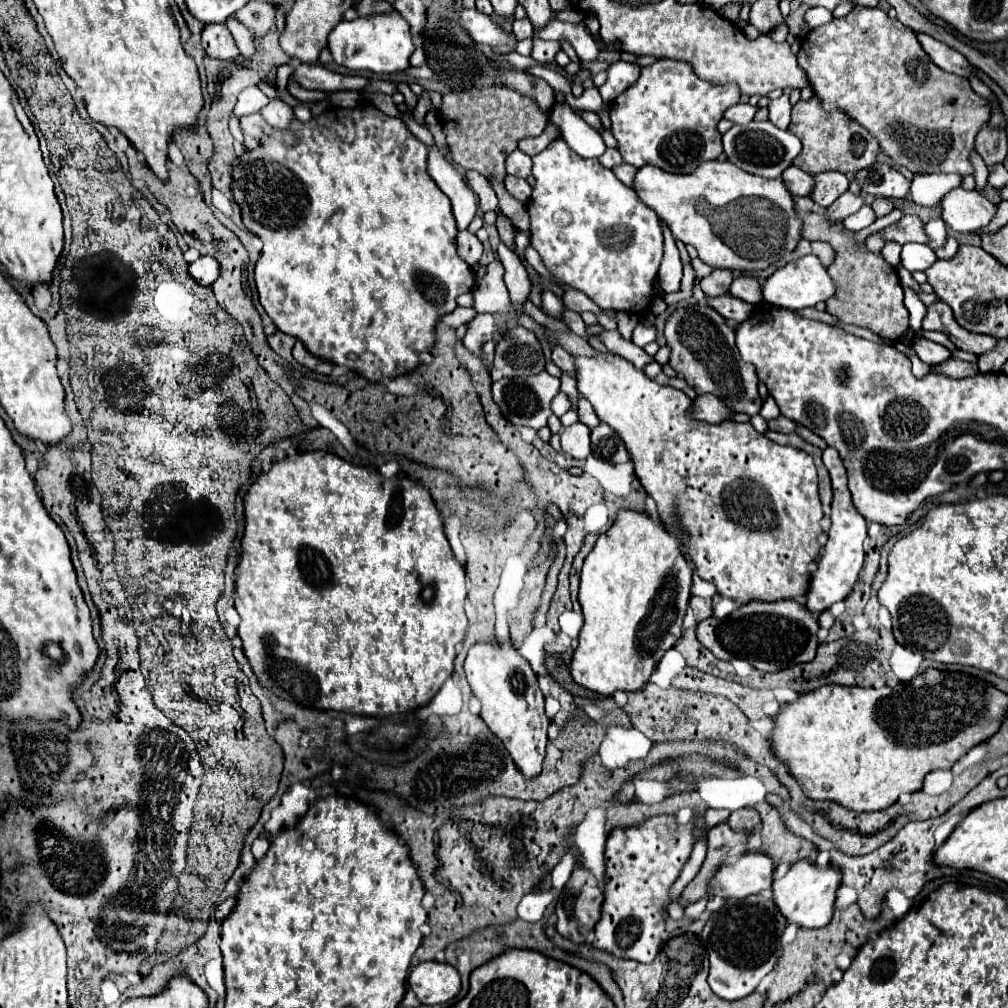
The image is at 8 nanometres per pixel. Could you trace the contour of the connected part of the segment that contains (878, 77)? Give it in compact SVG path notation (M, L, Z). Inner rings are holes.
M854 8L848 16L834 18L830 24L810 30L802 42L802 56L798 56L798 64L806 70L814 94L822 100L824 108L832 110L838 106L846 110L878 138L880 150L900 166L914 174L972 174L968 156L974 150L978 130L990 118L986 98L978 96L966 78L942 72L926 56L926 52L922 52L914 32L898 20L890 20L882 8Z

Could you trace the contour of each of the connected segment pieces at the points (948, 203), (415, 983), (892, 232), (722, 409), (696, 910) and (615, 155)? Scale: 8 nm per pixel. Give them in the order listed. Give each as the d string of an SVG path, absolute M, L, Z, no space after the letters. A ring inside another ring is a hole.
M954 188L940 200L942 220L958 232L976 232L980 228L986 228L998 206L986 200L976 190L964 190Z
M420 962L412 968L408 984L422 1004L442 1004L460 992L458 970L442 962Z
M904 216L898 224L892 224L890 228L882 230L882 236L886 236L886 240L894 240L898 244L906 244L906 242L928 244L930 242L924 222L918 216Z
M702 394L694 400L692 406L692 416L710 424L720 424L724 420L730 420L730 416L734 414L732 408L728 408L718 396L714 394Z
M700 898L698 902L694 902L694 904L690 904L690 906L686 908L686 916L688 916L690 920L700 918L702 910L706 910L706 904L708 904L708 898Z
M610 148L600 156L600 162L602 162L602 166L606 166L606 168L616 168L616 166L624 164L620 152L618 152L618 150L610 150Z

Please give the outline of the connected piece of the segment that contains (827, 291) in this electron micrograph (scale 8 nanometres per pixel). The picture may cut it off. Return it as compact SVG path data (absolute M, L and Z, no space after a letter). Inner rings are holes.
M808 254L808 256L802 256L802 258L794 260L794 262L788 262L784 268L776 270L764 282L762 294L764 294L764 300L768 304L772 304L772 306L788 308L788 310L802 310L802 308L816 306L818 302L824 302L830 296L834 296L836 294L836 284L830 278L826 266L820 262L820 258L814 256L814 254Z

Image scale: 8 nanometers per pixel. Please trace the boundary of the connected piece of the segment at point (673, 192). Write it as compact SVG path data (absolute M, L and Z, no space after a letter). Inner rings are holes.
M720 160L702 162L692 174L670 174L656 166L642 166L634 180L634 192L650 206L672 230L674 238L692 244L698 250L698 258L720 270L764 270L774 264L780 252L796 250L802 240L802 220L794 208L794 196L782 178L762 178L742 168Z

